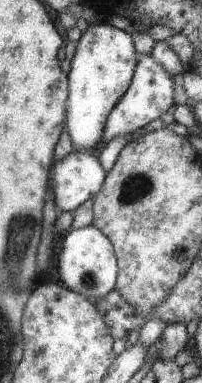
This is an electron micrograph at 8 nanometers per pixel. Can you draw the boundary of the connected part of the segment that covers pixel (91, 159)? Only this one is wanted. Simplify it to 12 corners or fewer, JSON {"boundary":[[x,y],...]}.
{"boundary":[[93,154],[52,162],[48,183],[61,212],[99,190],[105,174]]}

